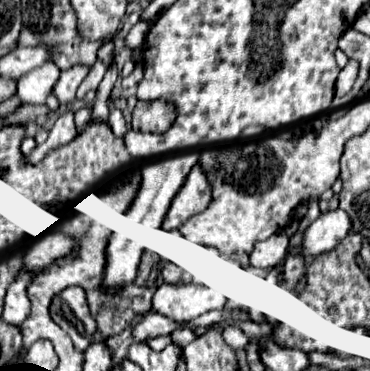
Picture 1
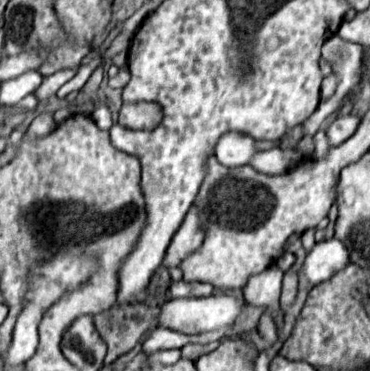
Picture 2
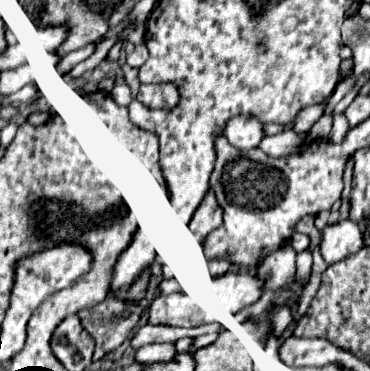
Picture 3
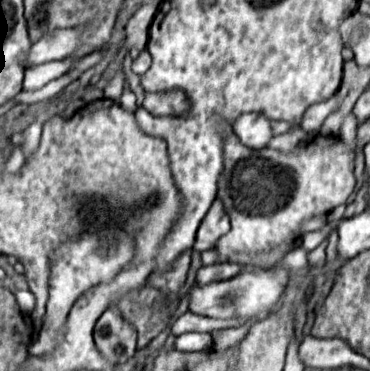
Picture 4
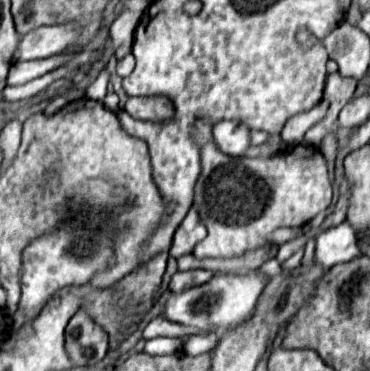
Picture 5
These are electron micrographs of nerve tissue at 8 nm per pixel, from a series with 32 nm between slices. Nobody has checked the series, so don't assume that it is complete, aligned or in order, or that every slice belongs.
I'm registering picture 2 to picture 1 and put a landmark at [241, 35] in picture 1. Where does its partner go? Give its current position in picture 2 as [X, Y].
[219, 39]

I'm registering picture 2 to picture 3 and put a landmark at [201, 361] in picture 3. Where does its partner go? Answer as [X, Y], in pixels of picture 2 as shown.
[202, 370]

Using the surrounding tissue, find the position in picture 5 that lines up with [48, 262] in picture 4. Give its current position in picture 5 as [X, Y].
[23, 259]

